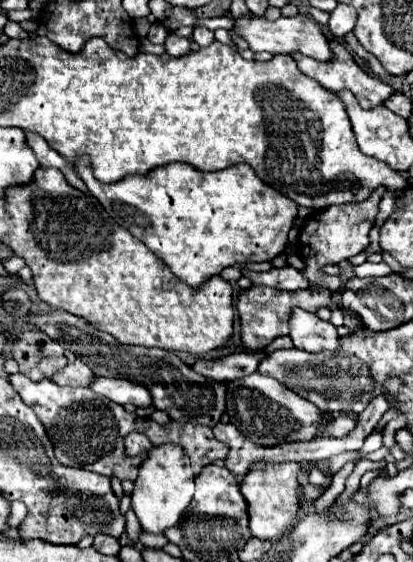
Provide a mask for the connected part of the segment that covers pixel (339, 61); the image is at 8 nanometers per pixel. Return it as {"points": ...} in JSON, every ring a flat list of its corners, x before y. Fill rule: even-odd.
{"points":[[331,41,331,49,333,49,333,53,335,53,335,61,331,61,331,63,321,63,321,61,315,61,315,59,305,57,305,55,299,55,299,53,295,53,293,59,297,61,297,67,299,67,305,75,313,77,313,79,315,79,319,85,323,85,325,89,335,91,335,93,339,93,339,91,343,91,343,89,349,89,349,91,359,99,359,103,361,103,365,109,373,109,373,107,383,105,385,99,389,99,389,97,395,93,395,89,393,89,389,83,385,83,385,81,381,81,381,79,371,77,369,73,365,73,365,71,353,61,353,55,345,49,345,45,341,45,341,43,337,43,337,41]]}

